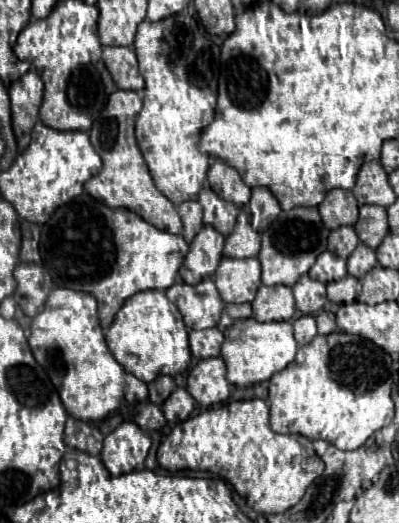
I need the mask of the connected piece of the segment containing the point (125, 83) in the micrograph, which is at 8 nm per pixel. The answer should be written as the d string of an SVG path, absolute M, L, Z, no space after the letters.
M103 47L103 61L119 89L137 93L145 89L133 47Z

